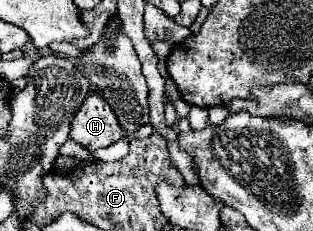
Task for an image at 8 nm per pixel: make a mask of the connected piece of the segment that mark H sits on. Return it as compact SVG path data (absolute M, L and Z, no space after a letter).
M89 94L73 118L71 140L87 150L107 148L123 138L123 128L101 94Z

